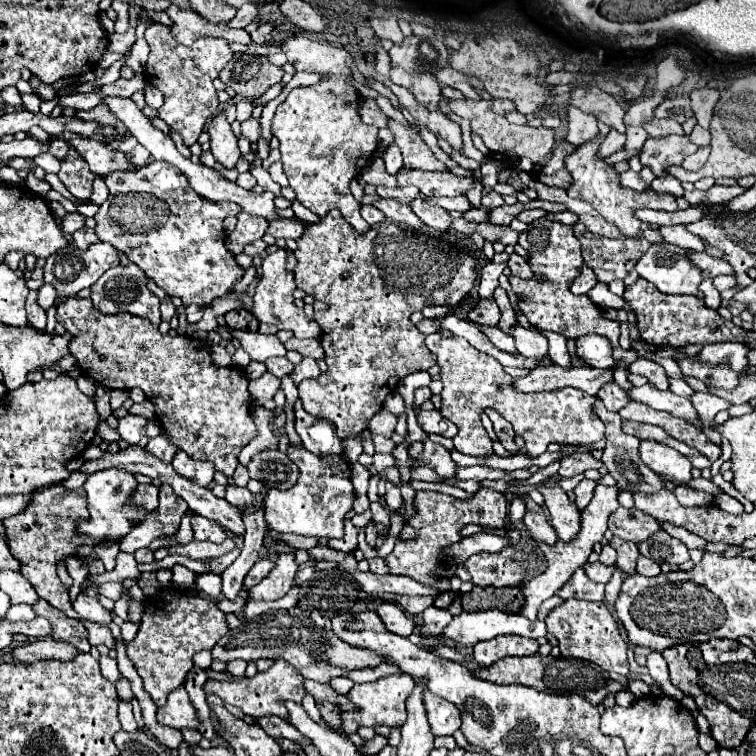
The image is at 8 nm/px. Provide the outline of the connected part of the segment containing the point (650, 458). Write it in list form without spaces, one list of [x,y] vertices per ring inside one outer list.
[[[642,441],[640,443],[640,457],[654,473],[666,475],[672,481],[690,489],[692,465],[686,455],[678,453],[676,449],[672,449],[668,445],[656,443],[656,441]]]

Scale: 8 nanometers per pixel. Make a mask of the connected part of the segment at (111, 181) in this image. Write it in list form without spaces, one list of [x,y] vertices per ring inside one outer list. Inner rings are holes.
[[[152,161],[150,165],[140,167],[140,169],[136,169],[136,171],[116,171],[116,173],[108,173],[108,175],[104,177],[104,181],[106,181],[106,185],[108,185],[108,189],[110,189],[110,195],[108,195],[108,199],[100,205],[100,211],[94,215],[94,219],[96,219],[96,235],[100,237],[100,241],[108,241],[108,243],[114,245],[118,251],[124,251],[124,253],[128,255],[128,259],[130,259],[132,263],[136,263],[148,277],[152,277],[152,279],[156,281],[156,285],[162,287],[168,295],[180,297],[184,305],[196,303],[196,305],[200,305],[200,307],[208,307],[216,297],[226,295],[226,293],[232,289],[232,285],[244,275],[244,271],[242,271],[242,267],[236,263],[234,255],[226,249],[226,233],[224,233],[224,227],[222,227],[222,221],[224,221],[228,215],[242,211],[238,205],[232,205],[232,203],[212,203],[212,201],[202,199],[202,197],[188,185],[188,179],[180,173],[180,169],[174,169],[172,165],[168,165],[168,163],[164,163],[164,161]]]

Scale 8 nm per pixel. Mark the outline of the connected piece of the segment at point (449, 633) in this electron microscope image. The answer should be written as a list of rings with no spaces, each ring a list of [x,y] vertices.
[[[476,611],[452,617],[450,625],[442,631],[442,635],[454,639],[462,645],[474,645],[476,641],[492,639],[498,635],[522,635],[528,639],[546,637],[546,623],[544,621],[530,621],[520,613],[506,613],[506,611]]]

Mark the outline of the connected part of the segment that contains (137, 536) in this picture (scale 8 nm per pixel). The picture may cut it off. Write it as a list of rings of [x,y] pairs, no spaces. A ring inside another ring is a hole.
[[[160,485],[158,513],[150,513],[142,523],[136,525],[128,537],[120,541],[120,551],[134,553],[140,547],[148,547],[156,537],[174,533],[180,525],[180,517],[188,511],[188,505],[178,497],[170,485]]]

